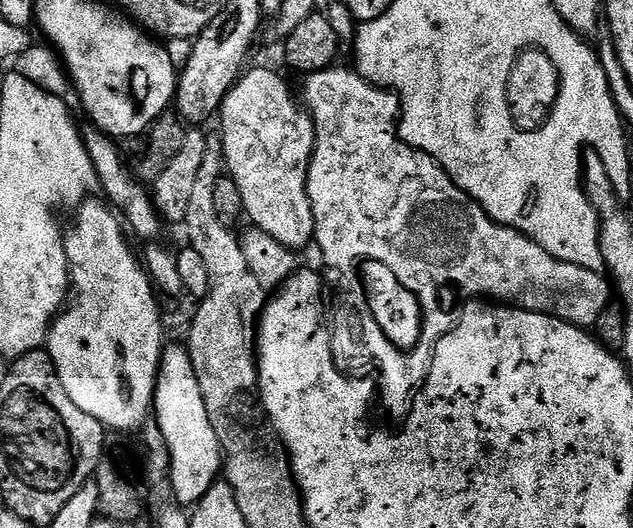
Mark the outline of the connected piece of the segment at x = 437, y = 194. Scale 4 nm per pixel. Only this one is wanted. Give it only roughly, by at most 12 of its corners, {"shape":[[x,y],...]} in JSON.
{"shape":[[311,73],[315,247],[593,327],[609,279],[496,224],[398,135]]}

